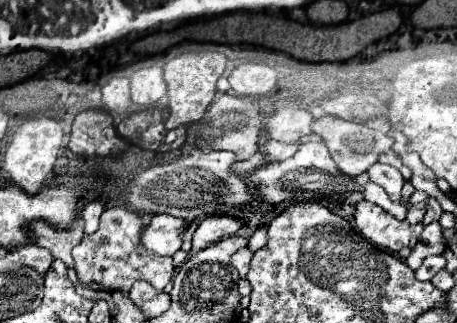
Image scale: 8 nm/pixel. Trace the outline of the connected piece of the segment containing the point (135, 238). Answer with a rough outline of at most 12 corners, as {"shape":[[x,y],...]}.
{"shape":[[104,209],[98,231],[72,249],[82,283],[162,291],[172,257],[140,243],[144,219]]}

